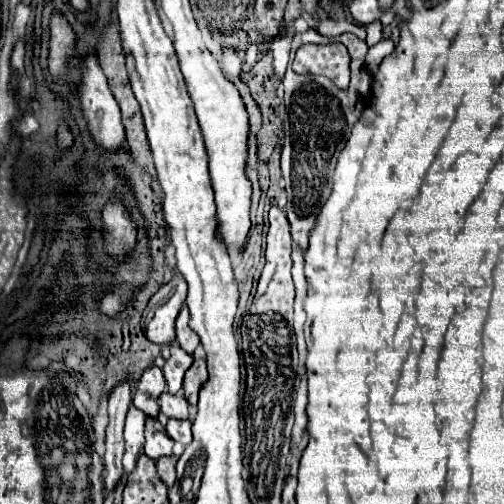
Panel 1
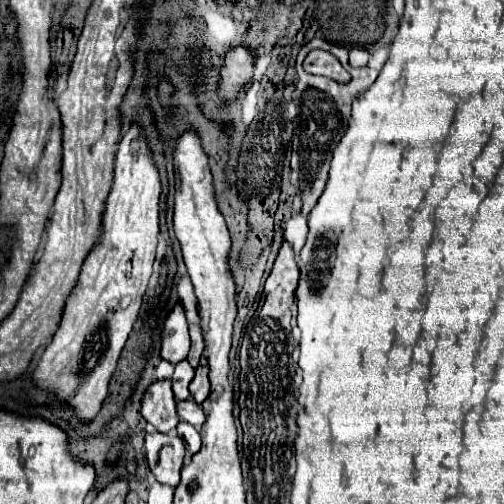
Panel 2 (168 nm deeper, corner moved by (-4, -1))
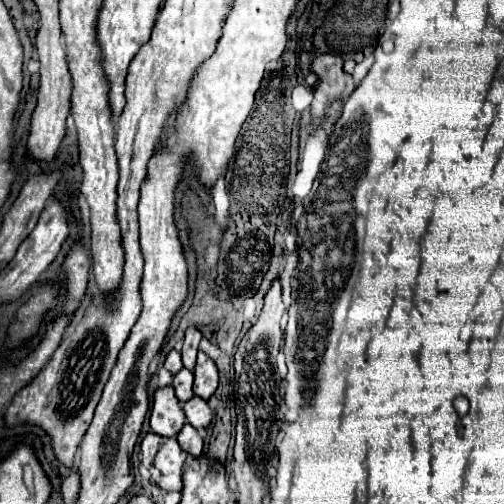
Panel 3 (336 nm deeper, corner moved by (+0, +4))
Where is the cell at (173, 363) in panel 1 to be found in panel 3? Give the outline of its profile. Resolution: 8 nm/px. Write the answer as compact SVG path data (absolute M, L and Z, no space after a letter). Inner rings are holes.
M182 369L180 373L174 375L174 389L176 389L176 397L186 403L194 397L194 391L192 391L192 385L194 385L194 373L188 371L188 369Z

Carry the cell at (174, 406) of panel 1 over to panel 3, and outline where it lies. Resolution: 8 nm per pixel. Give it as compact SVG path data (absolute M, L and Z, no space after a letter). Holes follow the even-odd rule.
M192 397L192 401L186 401L184 403L184 413L186 413L188 423L196 429L210 427L212 417L214 417L212 409L208 407L208 403L202 397Z

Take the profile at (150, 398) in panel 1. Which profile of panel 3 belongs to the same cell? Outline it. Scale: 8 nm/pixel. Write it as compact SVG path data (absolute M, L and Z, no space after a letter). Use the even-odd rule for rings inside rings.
M172 387L158 389L154 393L154 405L150 413L150 427L154 433L162 437L176 437L184 427L186 417L182 411L182 403L178 401Z

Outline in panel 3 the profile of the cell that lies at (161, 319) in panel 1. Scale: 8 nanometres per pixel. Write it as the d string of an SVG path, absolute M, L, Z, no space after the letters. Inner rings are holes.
M172 349L172 351L168 353L164 367L166 367L172 375L176 375L176 373L182 369L182 359L180 359L180 353L178 353L176 349Z

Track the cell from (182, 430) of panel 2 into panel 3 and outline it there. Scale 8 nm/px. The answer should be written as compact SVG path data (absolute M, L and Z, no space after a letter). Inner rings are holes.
M188 423L184 425L184 429L182 429L182 433L178 433L178 443L180 443L180 447L188 453L188 455L192 455L192 457L200 457L202 455L202 451L204 451L204 439L198 435L198 431L194 429L194 427L190 427Z

